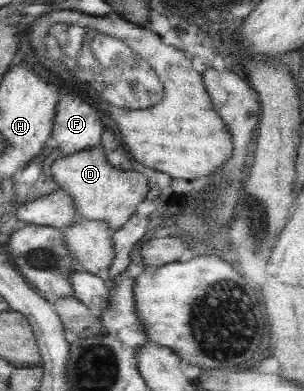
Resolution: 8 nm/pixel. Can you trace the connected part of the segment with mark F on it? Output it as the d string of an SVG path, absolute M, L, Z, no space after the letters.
M60 97L49 135L56 141L57 159L98 146L104 131L98 119L96 110L80 101L80 97Z

